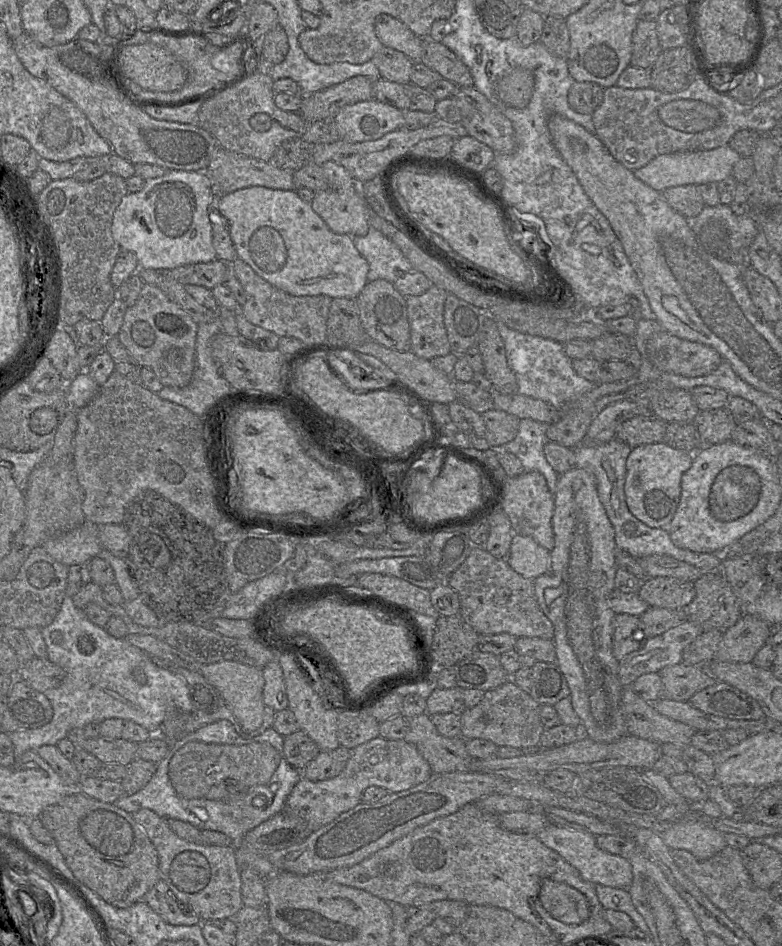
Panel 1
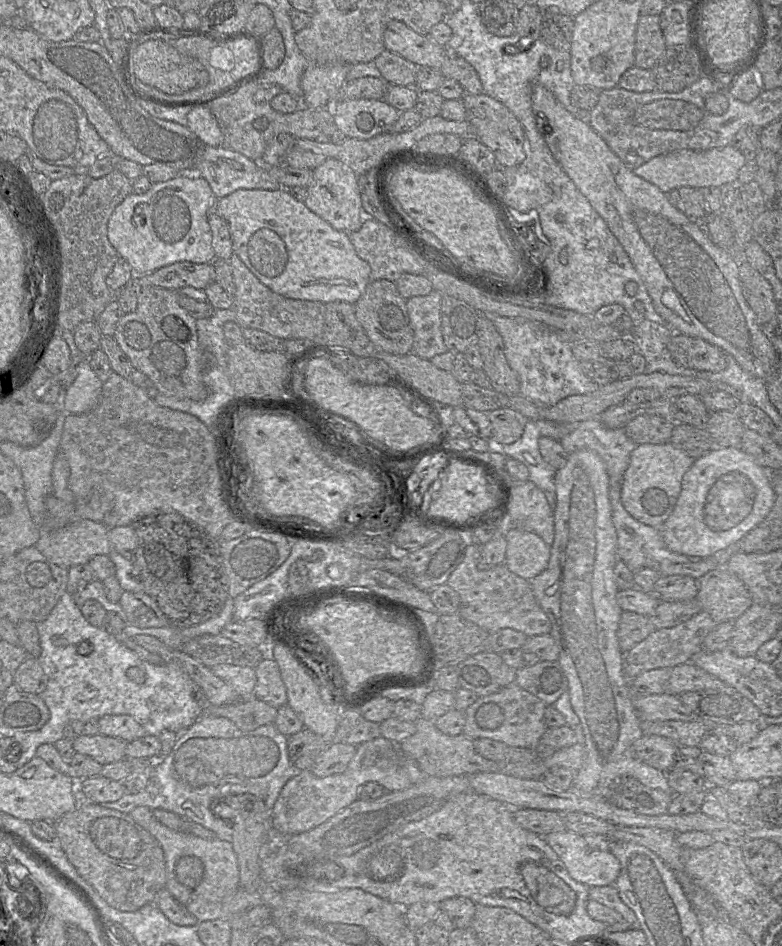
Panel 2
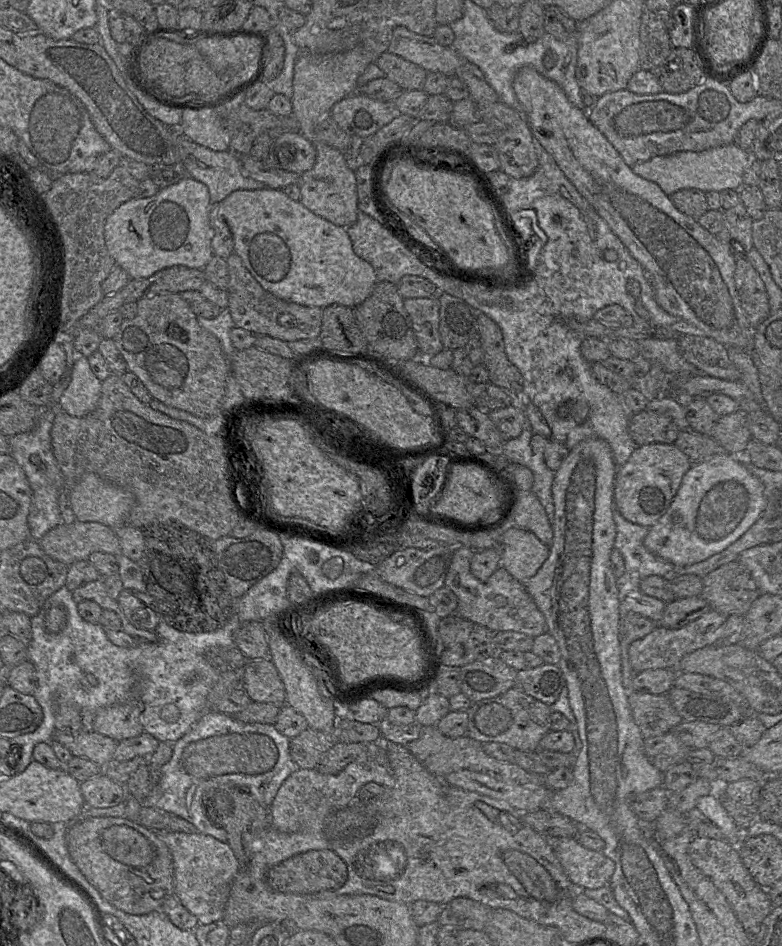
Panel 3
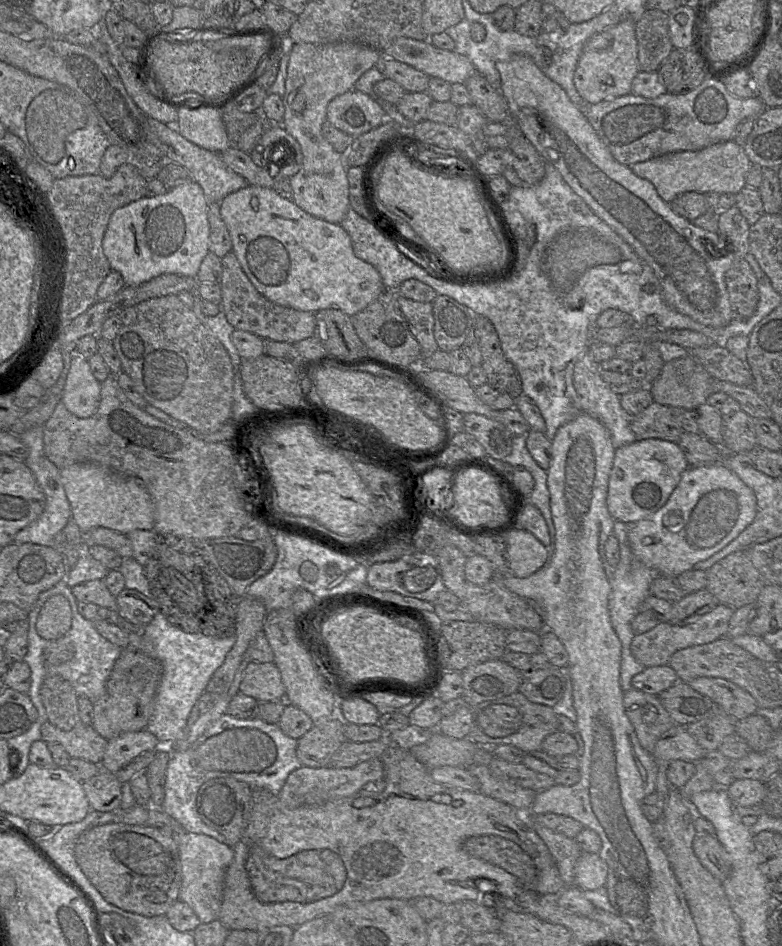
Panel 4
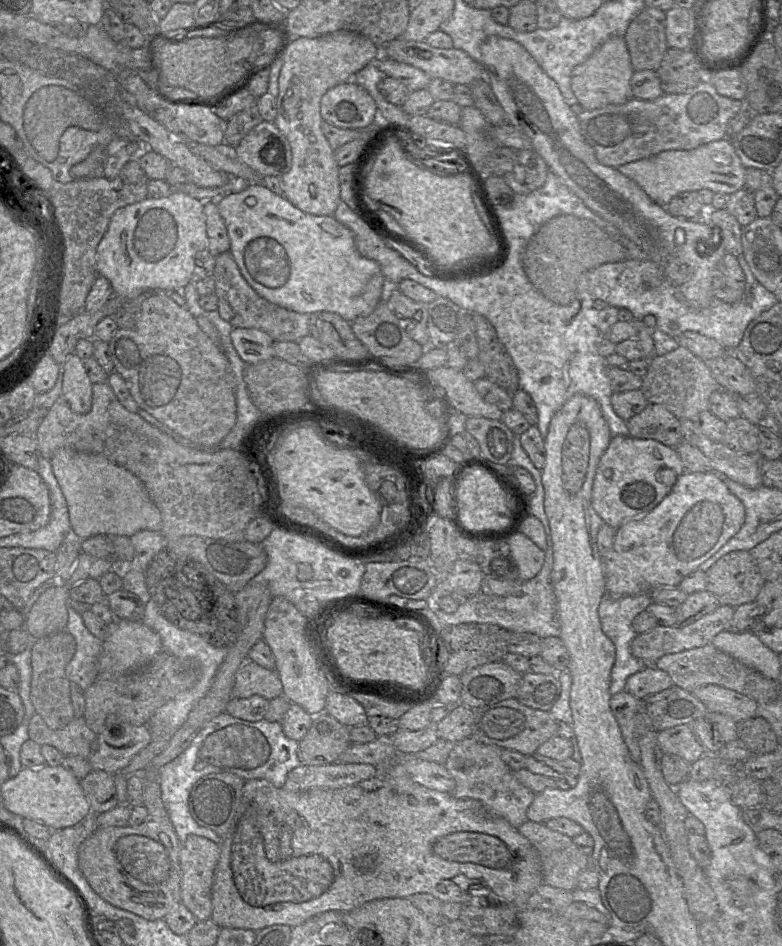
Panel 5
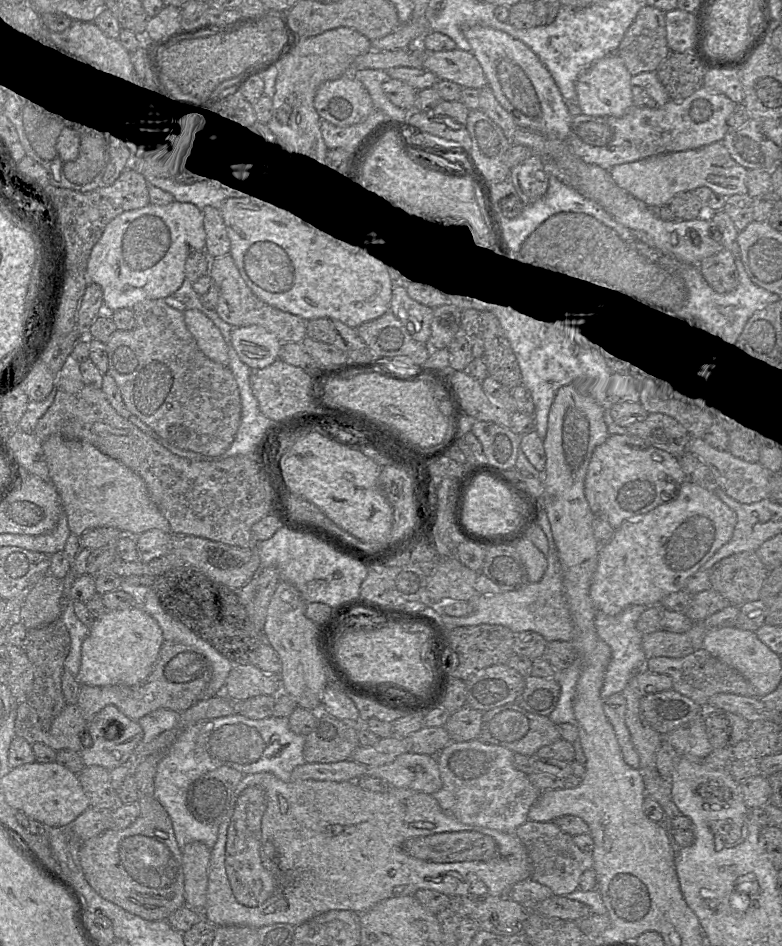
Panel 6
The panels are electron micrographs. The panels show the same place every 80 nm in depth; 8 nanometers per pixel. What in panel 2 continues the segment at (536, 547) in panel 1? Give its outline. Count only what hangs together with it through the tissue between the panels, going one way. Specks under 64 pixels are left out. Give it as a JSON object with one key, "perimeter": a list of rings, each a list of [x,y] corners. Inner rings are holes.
{"perimeter":[[[504,527],[505,565],[517,576],[531,581],[548,565],[551,546],[533,532]]]}

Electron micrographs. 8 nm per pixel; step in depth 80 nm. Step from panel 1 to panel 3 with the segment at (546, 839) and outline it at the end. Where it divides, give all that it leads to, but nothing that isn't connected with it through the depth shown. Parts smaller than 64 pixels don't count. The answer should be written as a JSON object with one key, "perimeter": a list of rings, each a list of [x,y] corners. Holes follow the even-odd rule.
{"perimeter":[[[574,837],[554,839],[554,851],[576,887],[598,889],[609,884],[615,863],[602,852],[585,848]]]}

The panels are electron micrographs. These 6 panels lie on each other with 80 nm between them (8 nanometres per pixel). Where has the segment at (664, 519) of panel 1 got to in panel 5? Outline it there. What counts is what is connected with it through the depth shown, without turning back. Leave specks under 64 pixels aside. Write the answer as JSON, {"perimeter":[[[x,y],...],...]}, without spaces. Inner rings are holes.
{"perimeter":[[[629,435],[612,436],[595,472],[592,507],[604,523],[618,529],[625,522],[653,510],[685,472],[675,447],[668,447],[652,439],[639,439]]]}

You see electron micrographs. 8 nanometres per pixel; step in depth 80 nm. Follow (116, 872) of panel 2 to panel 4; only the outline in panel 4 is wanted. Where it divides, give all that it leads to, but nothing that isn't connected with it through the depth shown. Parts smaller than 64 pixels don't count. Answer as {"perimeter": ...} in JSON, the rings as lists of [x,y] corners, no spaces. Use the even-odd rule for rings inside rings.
{"perimeter":[[[112,822],[92,827],[83,832],[75,843],[76,861],[102,897],[110,904],[127,912],[145,917],[165,915],[178,899],[181,866],[176,837],[157,827]]]}

